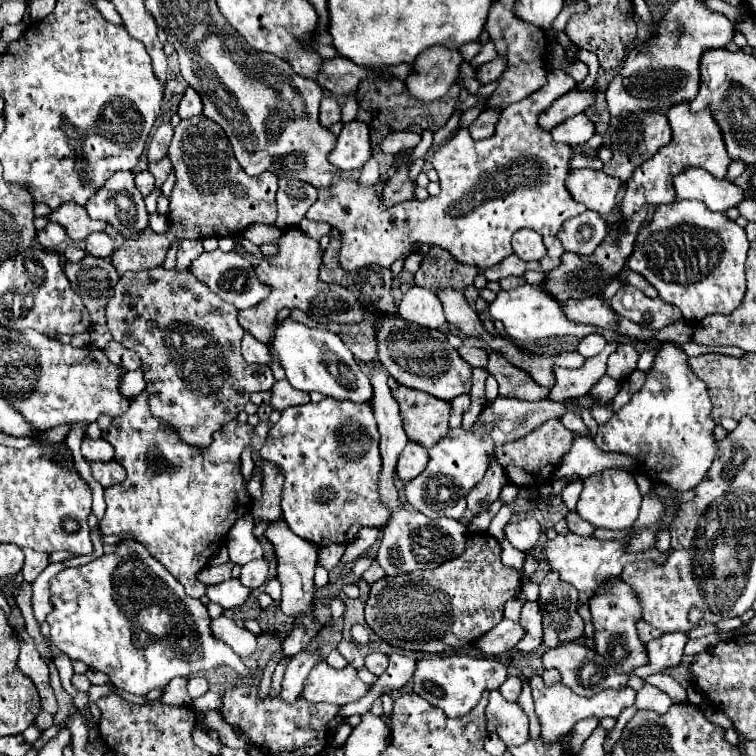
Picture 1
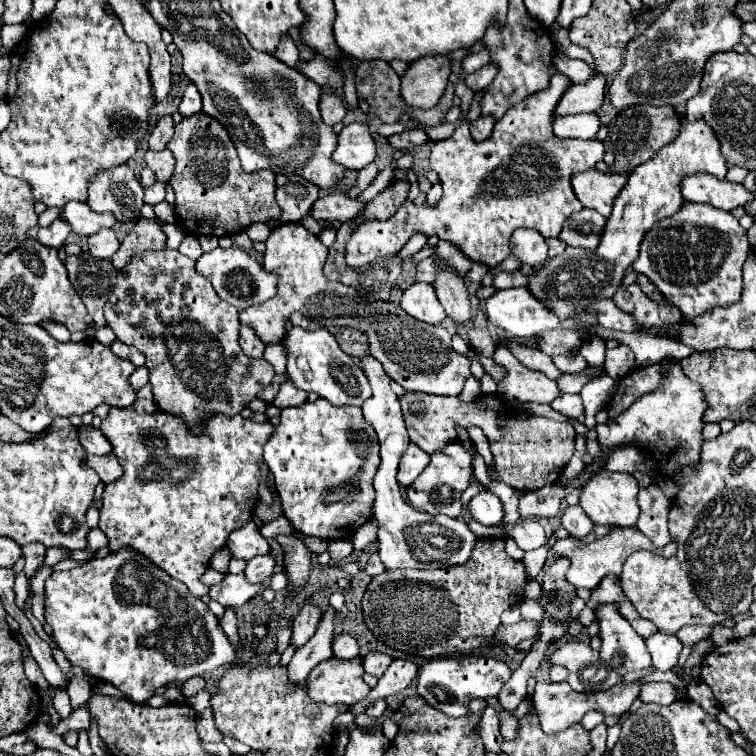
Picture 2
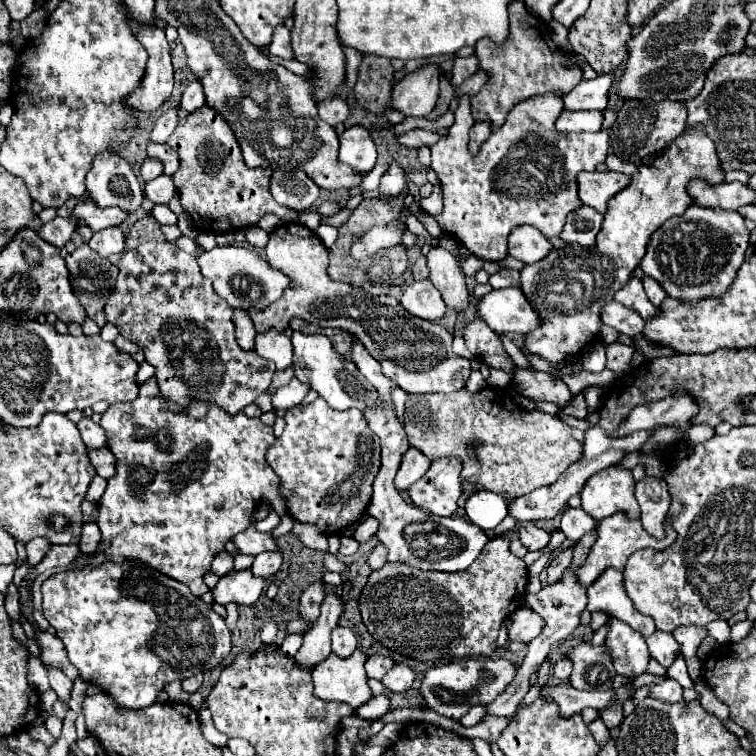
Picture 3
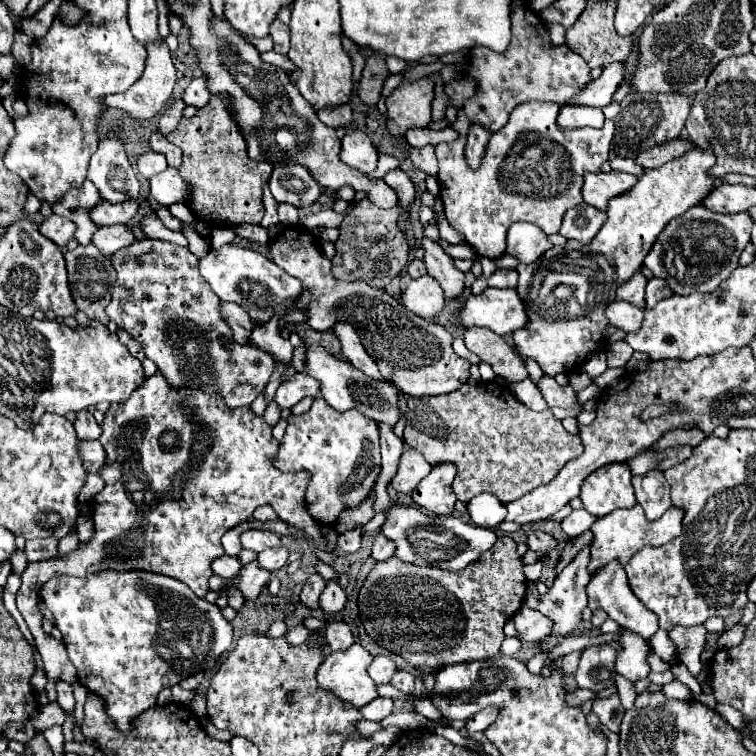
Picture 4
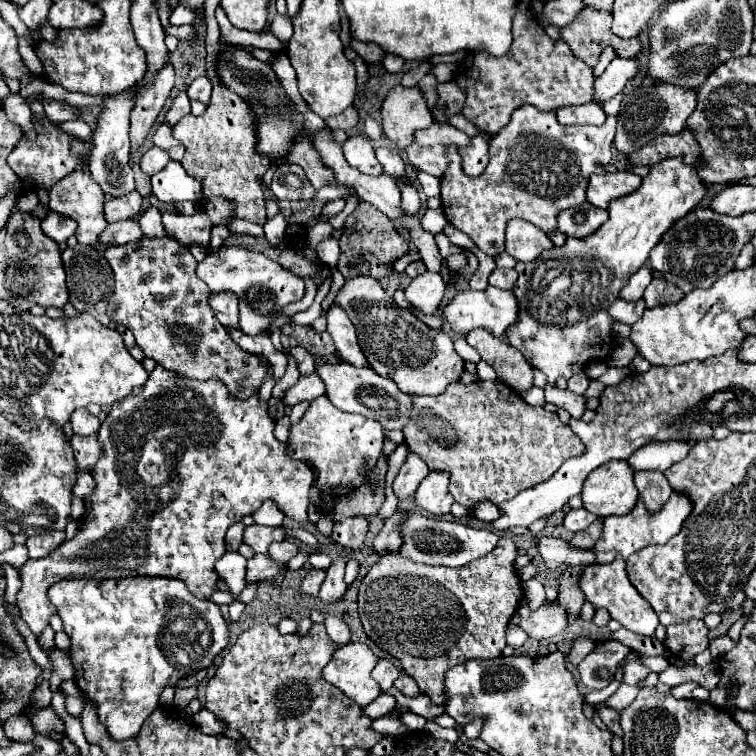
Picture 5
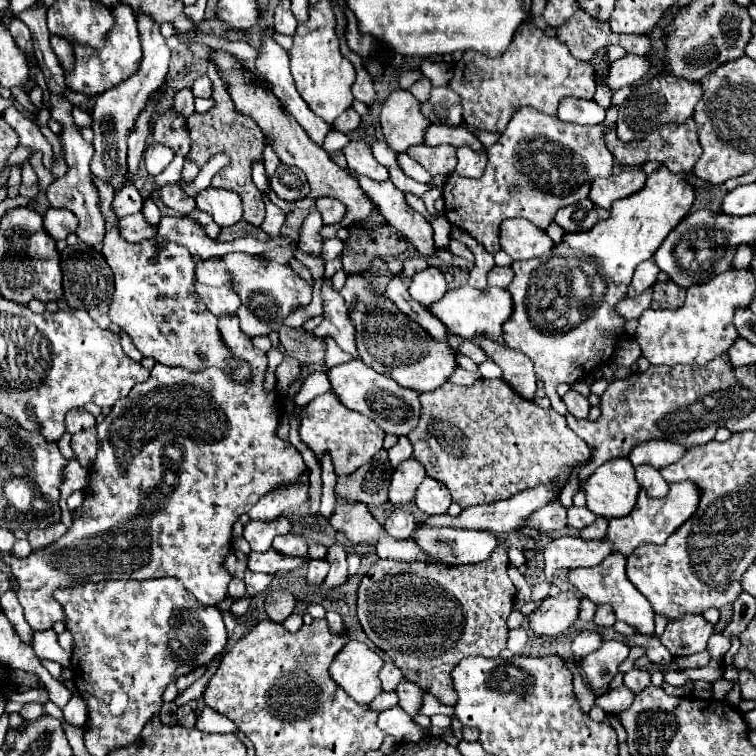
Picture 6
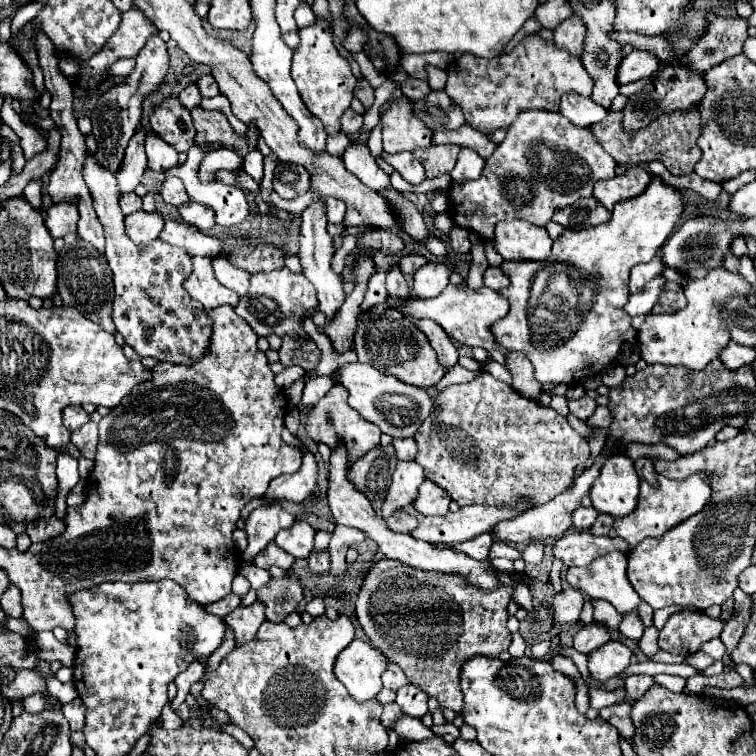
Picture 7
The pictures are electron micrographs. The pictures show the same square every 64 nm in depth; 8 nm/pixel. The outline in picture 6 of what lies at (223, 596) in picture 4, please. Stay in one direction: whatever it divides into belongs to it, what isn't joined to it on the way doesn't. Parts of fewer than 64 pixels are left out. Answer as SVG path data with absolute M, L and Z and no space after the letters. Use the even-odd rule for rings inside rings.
M272 548L266 550L266 552L252 552L248 556L248 570L262 572L262 574L270 574L270 576L274 576L276 572L294 570L294 568L298 568L302 564L304 564L302 558L282 556L276 550L272 550Z

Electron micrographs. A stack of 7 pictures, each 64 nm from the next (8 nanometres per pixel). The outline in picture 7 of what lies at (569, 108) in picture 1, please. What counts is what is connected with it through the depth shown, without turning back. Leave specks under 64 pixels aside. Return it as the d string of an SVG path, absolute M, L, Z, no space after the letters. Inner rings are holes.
M632 50L628 56L622 58L622 64L618 64L618 84L636 82L642 78L648 78L656 72L658 58L644 50Z

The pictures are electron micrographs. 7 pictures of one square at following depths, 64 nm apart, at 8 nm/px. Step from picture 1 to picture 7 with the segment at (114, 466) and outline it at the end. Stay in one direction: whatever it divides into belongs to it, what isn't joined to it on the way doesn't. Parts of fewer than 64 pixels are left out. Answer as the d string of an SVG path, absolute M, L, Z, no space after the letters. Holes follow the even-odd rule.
M88 422L82 428L72 432L72 444L80 450L80 454L88 460L94 460L96 454L96 442L98 442L98 424L96 422Z

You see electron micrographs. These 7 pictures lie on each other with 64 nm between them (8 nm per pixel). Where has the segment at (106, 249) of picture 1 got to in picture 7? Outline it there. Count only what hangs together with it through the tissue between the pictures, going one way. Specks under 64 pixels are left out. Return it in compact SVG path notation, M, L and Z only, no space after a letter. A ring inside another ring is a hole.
M144 210L126 216L126 234L136 244L148 244L158 238L164 228L164 218L160 214L148 214Z

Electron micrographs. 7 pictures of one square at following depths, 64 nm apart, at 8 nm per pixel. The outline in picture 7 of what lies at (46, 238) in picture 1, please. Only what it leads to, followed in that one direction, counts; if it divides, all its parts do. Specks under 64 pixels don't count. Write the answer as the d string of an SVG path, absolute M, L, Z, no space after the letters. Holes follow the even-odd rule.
M60 202L52 208L46 210L46 220L44 220L48 232L52 234L52 238L64 238L70 232L76 232L76 224L78 224L78 210L74 204L66 204Z

